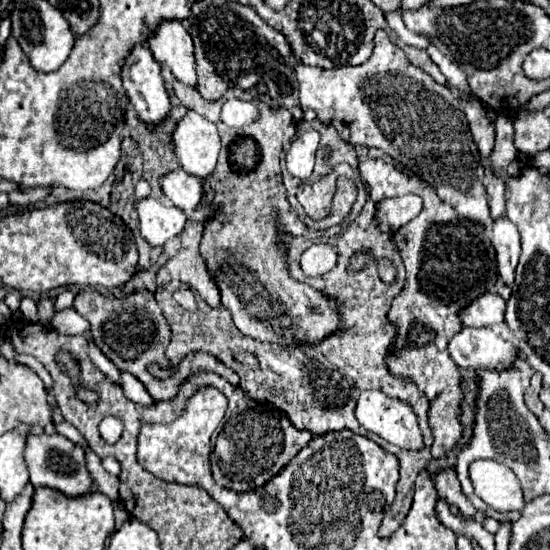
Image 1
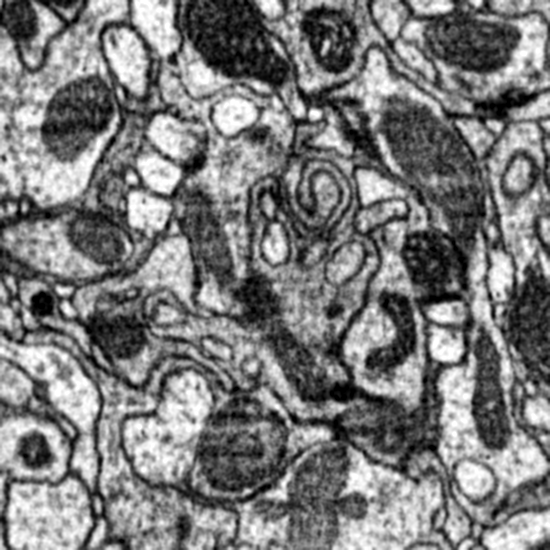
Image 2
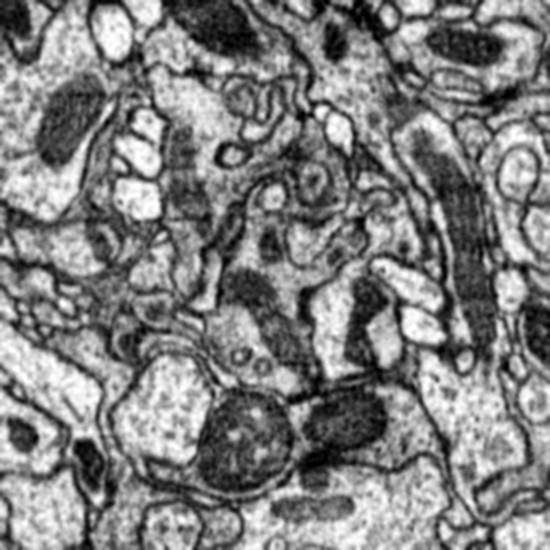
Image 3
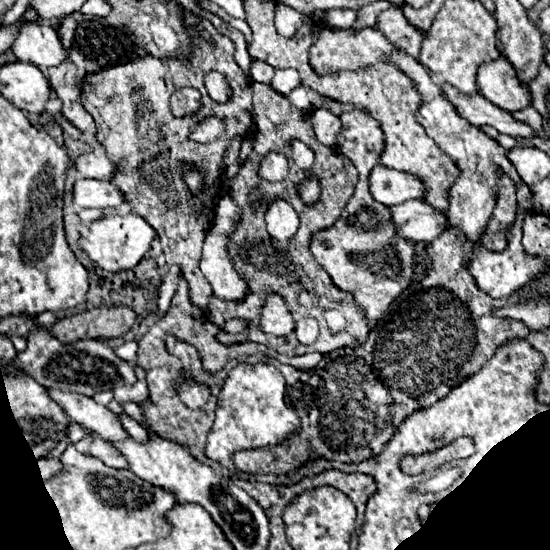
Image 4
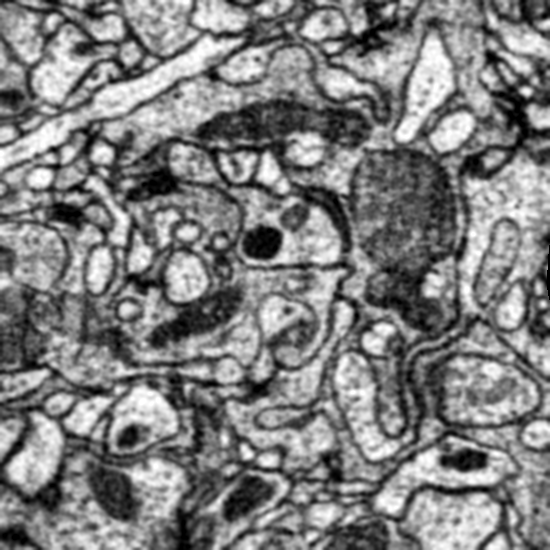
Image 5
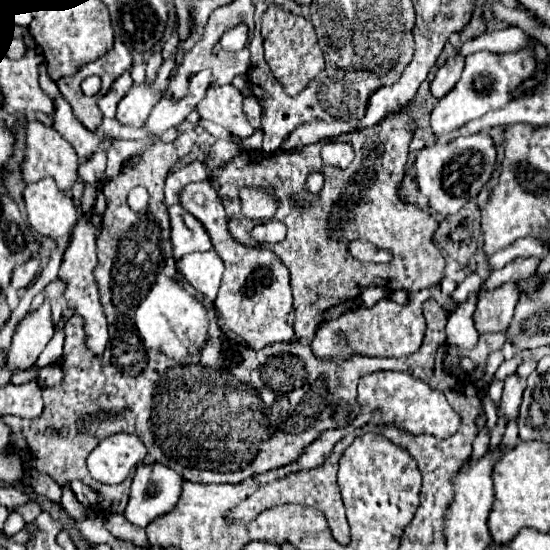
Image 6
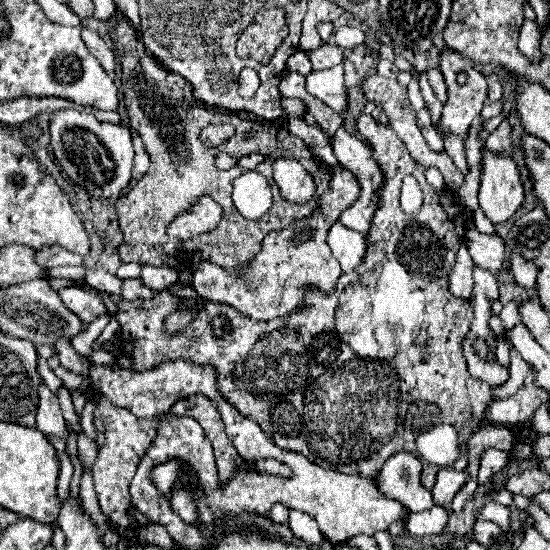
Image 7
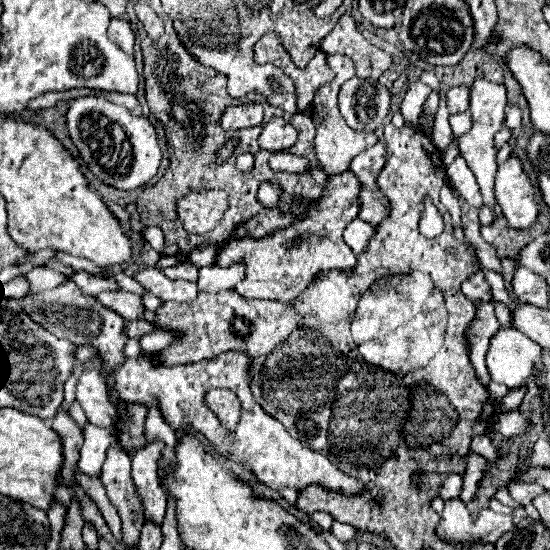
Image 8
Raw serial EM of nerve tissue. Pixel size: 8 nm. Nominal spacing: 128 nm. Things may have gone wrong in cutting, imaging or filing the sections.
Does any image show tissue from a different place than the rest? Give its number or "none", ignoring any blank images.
none

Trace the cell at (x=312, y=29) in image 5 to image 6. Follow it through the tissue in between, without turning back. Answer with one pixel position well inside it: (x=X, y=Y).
(x=32, y=333)

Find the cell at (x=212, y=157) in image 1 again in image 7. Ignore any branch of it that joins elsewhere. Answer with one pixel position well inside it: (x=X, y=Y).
(x=98, y=48)

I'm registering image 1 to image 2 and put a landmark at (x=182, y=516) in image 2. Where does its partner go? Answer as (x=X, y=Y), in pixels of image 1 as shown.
(x=195, y=513)

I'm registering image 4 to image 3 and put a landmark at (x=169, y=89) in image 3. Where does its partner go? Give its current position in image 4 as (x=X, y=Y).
(x=121, y=129)

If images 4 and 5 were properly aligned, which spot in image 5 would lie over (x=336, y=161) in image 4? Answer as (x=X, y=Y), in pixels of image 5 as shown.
(x=202, y=184)

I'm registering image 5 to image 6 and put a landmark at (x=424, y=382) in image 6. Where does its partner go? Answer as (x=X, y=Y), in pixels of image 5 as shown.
(x=344, y=421)

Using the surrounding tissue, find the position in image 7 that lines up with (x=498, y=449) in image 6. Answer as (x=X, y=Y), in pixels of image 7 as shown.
(x=58, y=438)

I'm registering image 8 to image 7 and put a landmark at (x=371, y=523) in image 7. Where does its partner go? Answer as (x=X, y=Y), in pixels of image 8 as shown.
(x=384, y=530)

